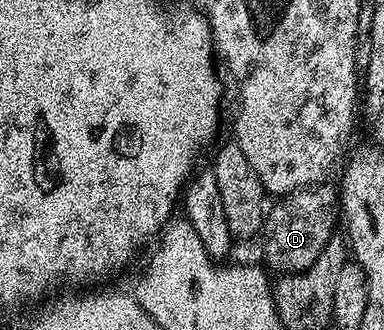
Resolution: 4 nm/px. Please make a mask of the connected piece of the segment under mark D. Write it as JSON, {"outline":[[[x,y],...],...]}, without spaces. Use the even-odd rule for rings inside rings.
{"outline":[[[324,184],[295,188],[279,198],[271,211],[269,208],[262,226],[262,251],[265,261],[263,264],[271,272],[300,272],[310,267],[334,235],[334,225],[336,221],[338,223],[340,211],[339,194],[333,186],[331,188]]]}

